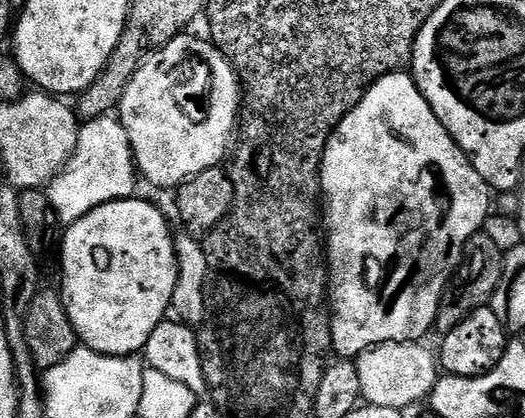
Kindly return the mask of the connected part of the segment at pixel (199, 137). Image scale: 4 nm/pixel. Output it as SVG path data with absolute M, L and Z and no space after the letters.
M184 33L176 39L168 39L160 50L144 59L126 86L117 108L118 118L131 138L138 174L159 187L178 188L197 173L220 166L224 162L222 159L228 158L237 135L232 124L236 103L242 95L241 77L232 60L224 52L223 56L214 42L191 34Z

